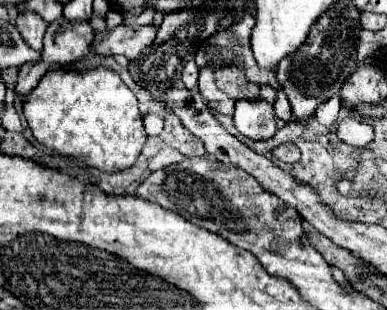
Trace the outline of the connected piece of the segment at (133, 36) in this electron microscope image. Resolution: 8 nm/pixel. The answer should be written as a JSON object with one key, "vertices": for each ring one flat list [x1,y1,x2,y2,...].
{"vertices":[[117,26,115,30,105,30,105,32,95,34,91,52,97,56,123,54,129,60,137,60,139,54,153,42,155,32,157,30,153,26,143,26,137,30,127,28,127,26]]}

